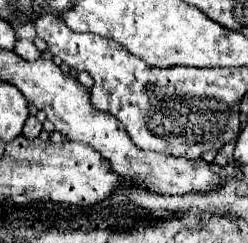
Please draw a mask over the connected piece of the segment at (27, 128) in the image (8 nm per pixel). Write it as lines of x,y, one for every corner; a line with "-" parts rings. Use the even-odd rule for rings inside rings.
31,114
31,116
27,118
25,126
23,126
23,136
27,136
27,138
37,138
39,132
41,132
41,124
39,124
39,120

